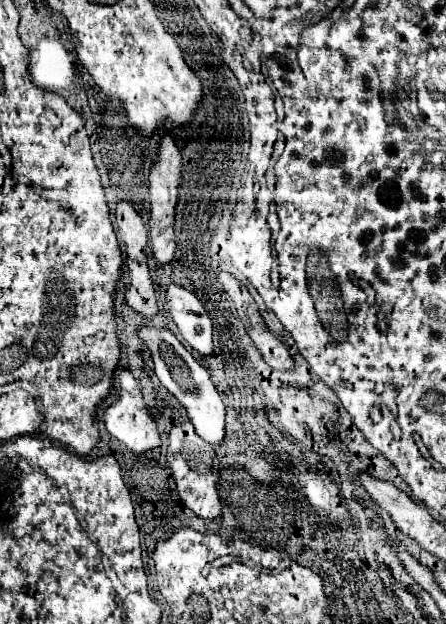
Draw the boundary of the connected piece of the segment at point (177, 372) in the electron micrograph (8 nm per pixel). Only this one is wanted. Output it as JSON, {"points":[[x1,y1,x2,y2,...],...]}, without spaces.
{"points":[[143,327,143,329,139,329,139,337,145,341,145,345,153,353,155,375,159,377,161,385,165,389,169,389,175,395,175,399,185,407,187,417,195,427,195,433,211,445,221,445,225,439,225,407,223,407,223,401,221,401,207,369,167,329]]}

